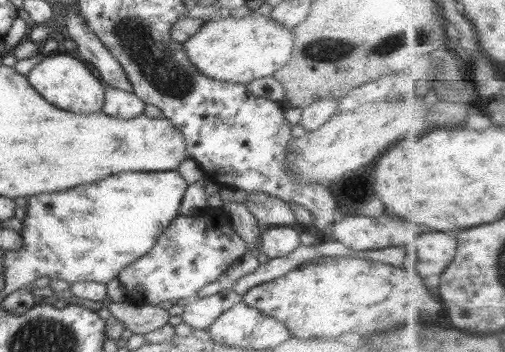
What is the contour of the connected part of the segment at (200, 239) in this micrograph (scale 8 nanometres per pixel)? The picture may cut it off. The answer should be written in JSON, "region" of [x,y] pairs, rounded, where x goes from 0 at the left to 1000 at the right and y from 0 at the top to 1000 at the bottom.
{"region":[[[354,608],[337,631],[331,653],[325,653],[315,670],[301,713],[257,747],[238,773],[232,790],[242,813],[250,818],[251,852],[271,866],[315,869],[382,852],[402,813],[440,784],[459,744],[467,744],[493,710],[493,693],[467,656],[459,659],[459,648],[448,631],[436,642],[436,653],[428,639],[424,642],[428,659],[414,659],[412,619],[416,619],[416,608],[404,608],[404,614],[360,614]]]}

